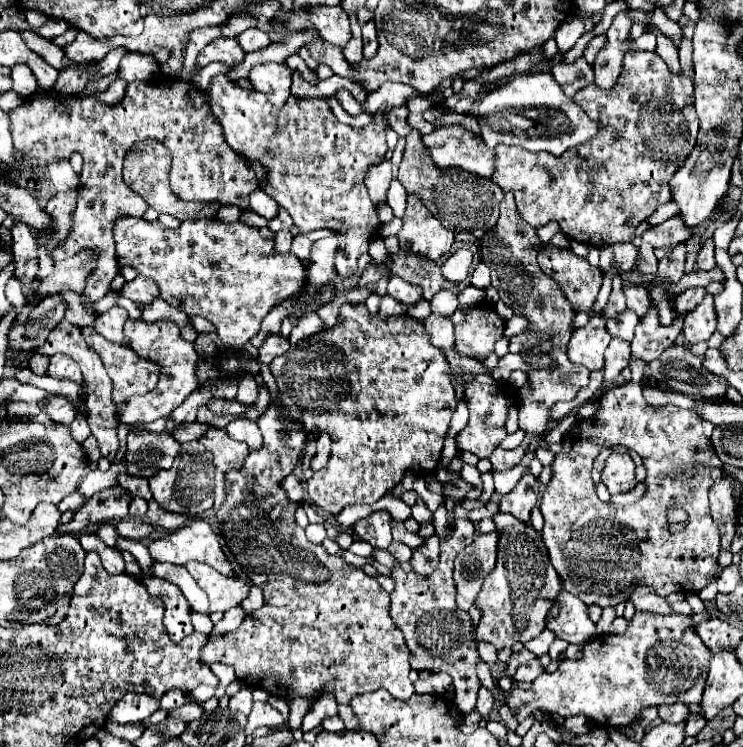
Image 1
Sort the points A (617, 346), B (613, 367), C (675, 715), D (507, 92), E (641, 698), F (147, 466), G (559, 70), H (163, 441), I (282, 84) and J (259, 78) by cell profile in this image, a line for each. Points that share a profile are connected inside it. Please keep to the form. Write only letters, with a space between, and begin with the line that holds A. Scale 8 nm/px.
A B
C
D
E
F H
G
I J

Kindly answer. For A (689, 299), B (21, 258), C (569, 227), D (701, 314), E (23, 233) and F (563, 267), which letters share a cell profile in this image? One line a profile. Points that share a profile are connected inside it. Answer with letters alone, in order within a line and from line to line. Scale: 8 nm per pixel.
A
B E
C
D
F

